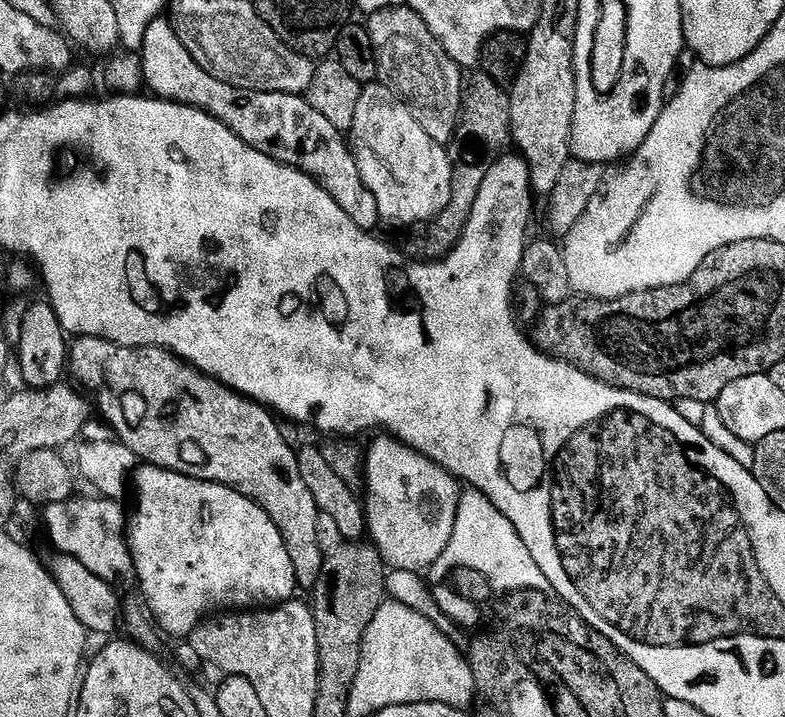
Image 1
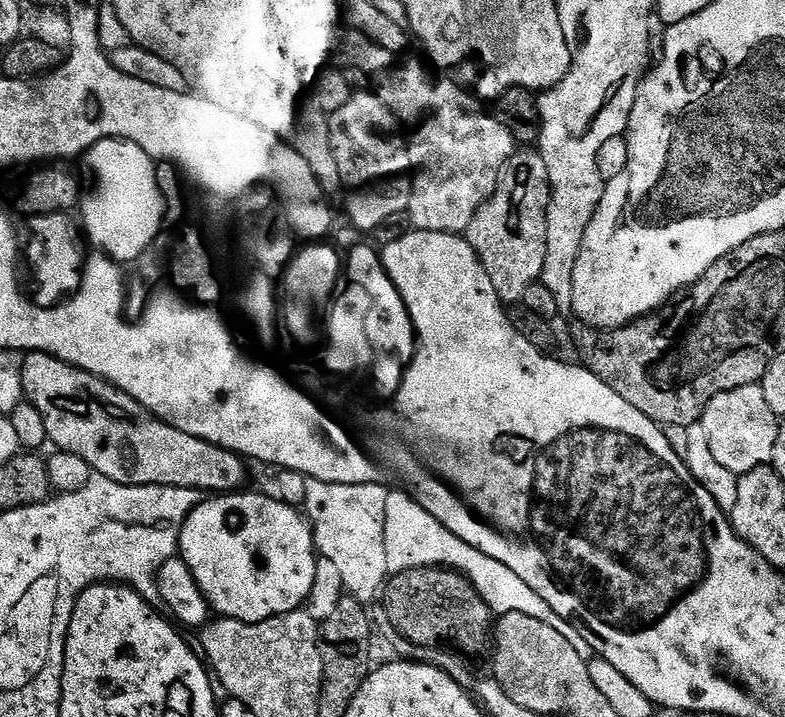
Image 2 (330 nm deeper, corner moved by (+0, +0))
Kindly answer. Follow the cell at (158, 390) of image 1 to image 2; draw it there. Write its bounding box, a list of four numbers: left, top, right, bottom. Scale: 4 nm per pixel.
[22,352,245,494]

